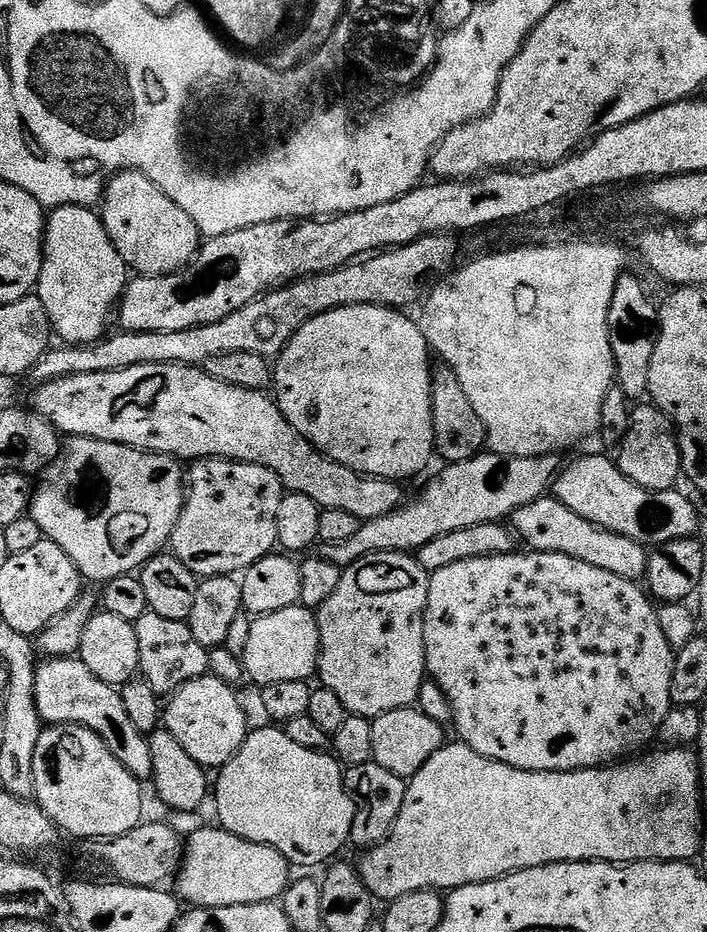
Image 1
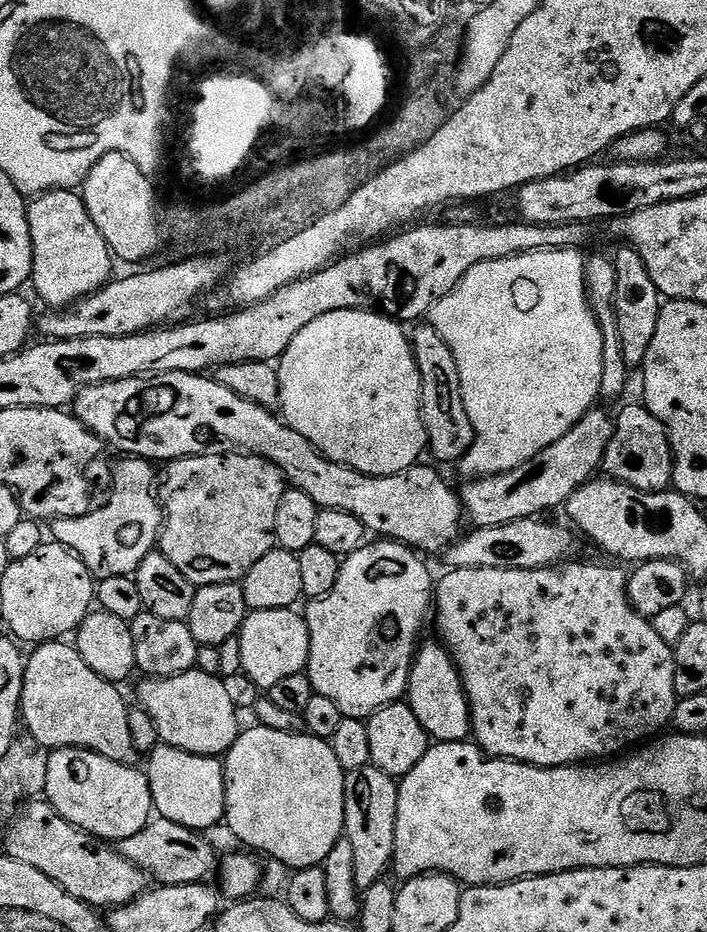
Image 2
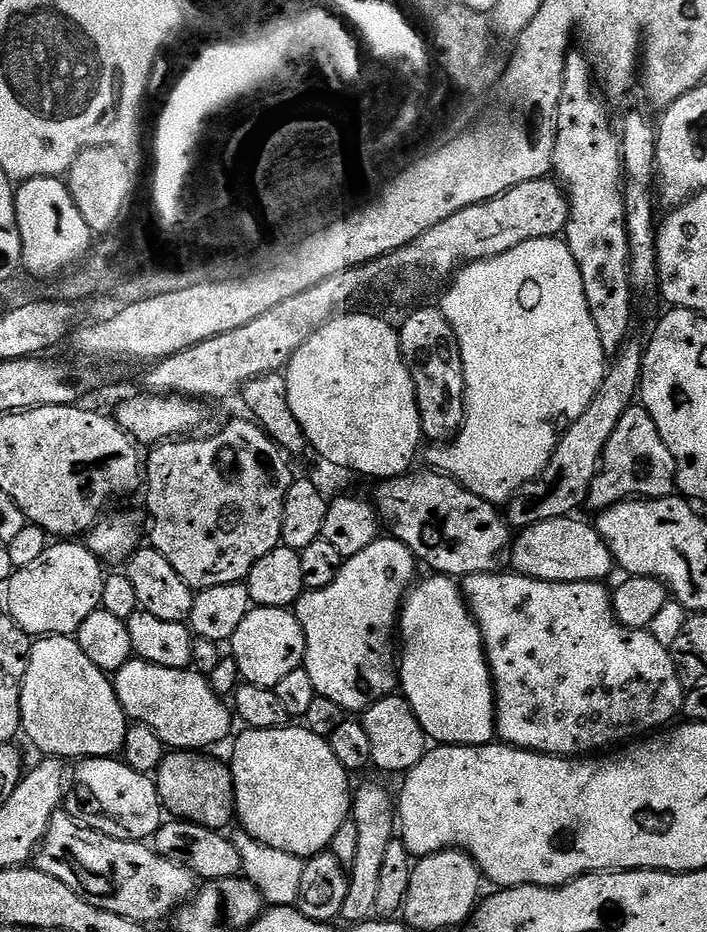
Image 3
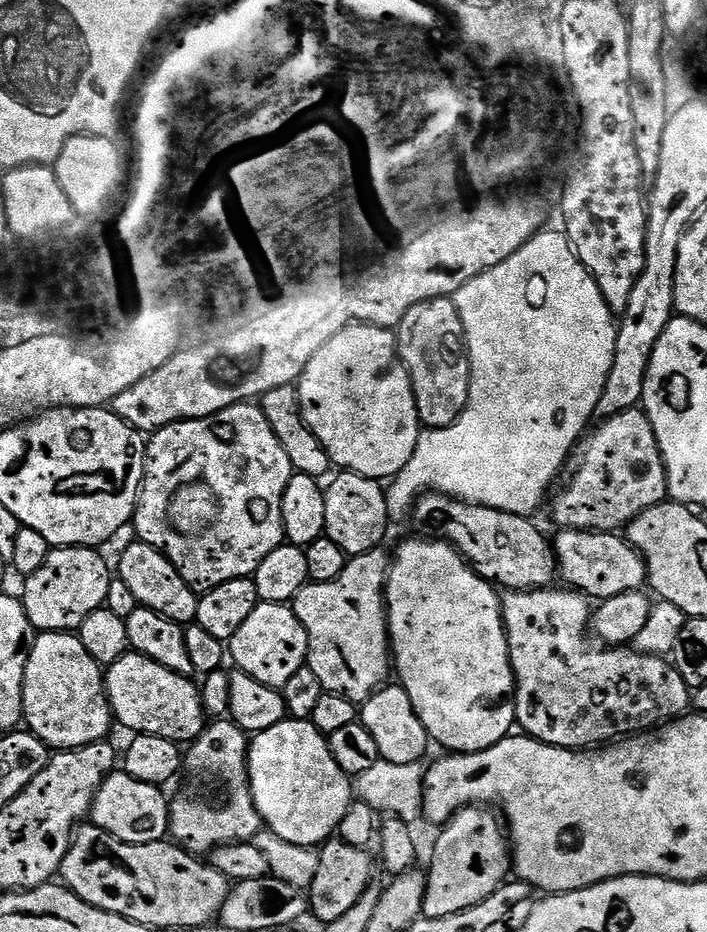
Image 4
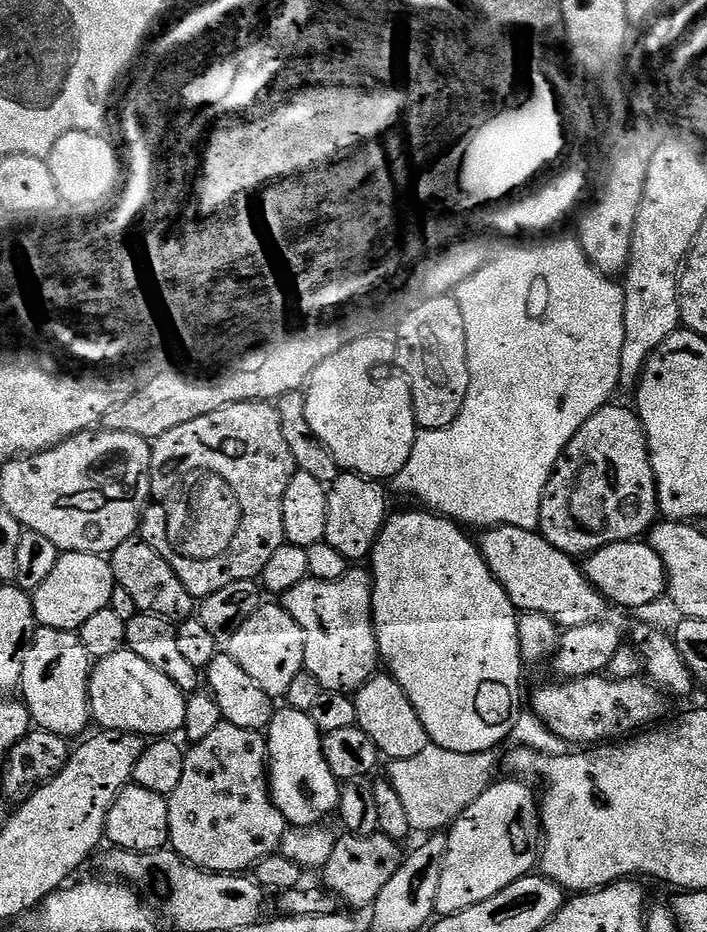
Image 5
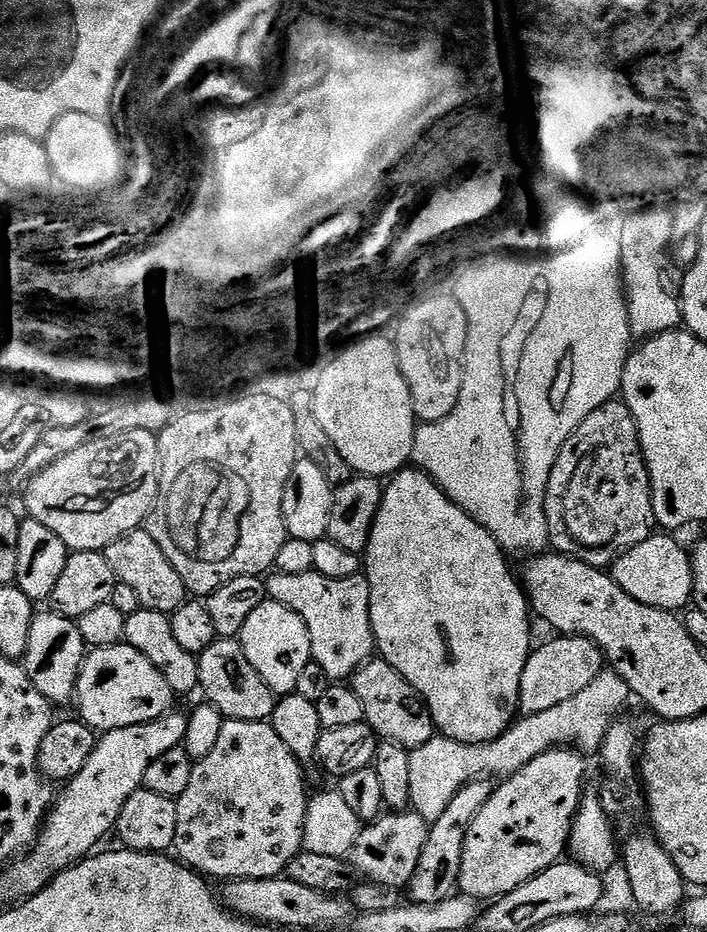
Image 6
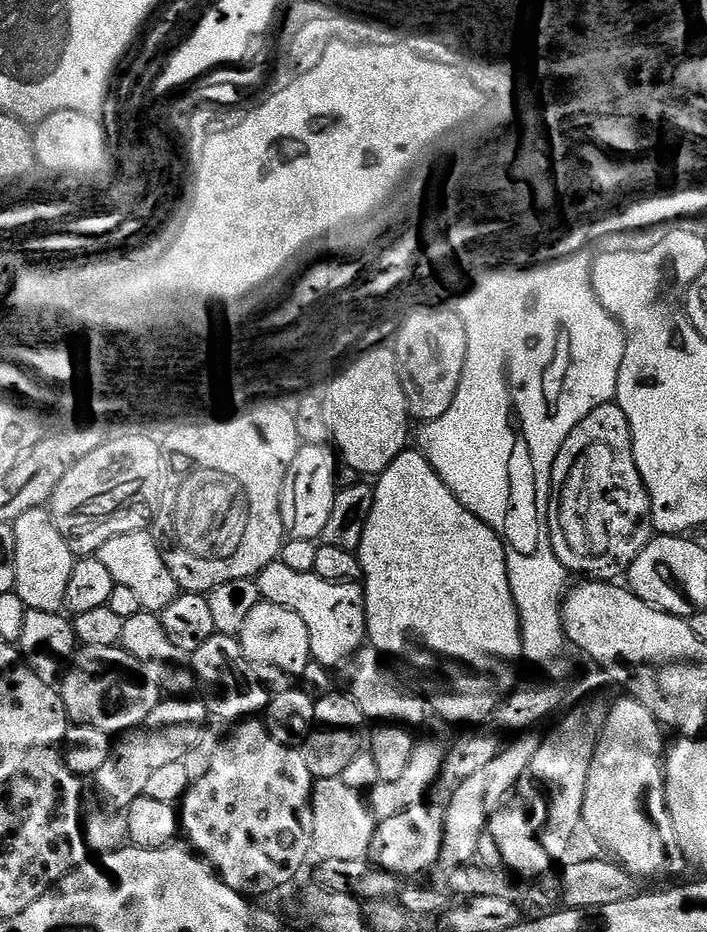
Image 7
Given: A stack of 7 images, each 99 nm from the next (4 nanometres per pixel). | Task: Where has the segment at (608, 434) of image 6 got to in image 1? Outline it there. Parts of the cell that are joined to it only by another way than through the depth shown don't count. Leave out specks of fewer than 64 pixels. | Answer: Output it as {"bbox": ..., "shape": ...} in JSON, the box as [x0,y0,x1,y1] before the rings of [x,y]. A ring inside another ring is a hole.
{"bbox":[618,402,682,492],"shape":[[[640,402],[631,409],[630,426],[626,438],[618,445],[618,463],[622,474],[638,486],[651,492],[671,492],[682,480],[680,466],[680,439],[676,437],[677,427],[660,408],[651,402]]]}

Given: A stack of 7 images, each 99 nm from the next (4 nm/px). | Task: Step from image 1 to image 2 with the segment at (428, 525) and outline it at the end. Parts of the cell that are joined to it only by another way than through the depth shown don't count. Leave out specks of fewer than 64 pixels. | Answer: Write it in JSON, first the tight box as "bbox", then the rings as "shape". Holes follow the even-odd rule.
{"bbox":[459,406,615,528],"shape":[[[594,406],[569,432],[562,434],[558,442],[546,446],[546,450],[542,450],[542,454],[530,462],[497,476],[469,479],[465,483],[468,485],[459,489],[467,519],[475,527],[489,528],[502,526],[506,522],[540,518],[548,514],[544,512],[563,509],[574,490],[588,483],[601,471],[606,446],[610,446],[615,429],[613,417],[607,416],[600,406]]]}

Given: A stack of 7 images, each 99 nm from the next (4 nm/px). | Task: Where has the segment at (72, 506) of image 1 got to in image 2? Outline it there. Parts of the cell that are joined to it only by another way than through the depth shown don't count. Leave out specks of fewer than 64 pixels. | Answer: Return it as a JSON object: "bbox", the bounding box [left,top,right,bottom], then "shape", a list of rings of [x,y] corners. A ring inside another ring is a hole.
{"bbox":[51,458,164,581],"shape":[[[120,458],[120,461],[116,464],[116,493],[113,494],[113,504],[109,508],[100,508],[97,510],[89,510],[85,516],[65,516],[57,519],[55,523],[51,525],[54,535],[55,543],[65,544],[70,551],[78,553],[81,558],[86,562],[86,566],[91,570],[92,575],[96,577],[97,581],[105,580],[106,578],[114,578],[115,576],[130,576],[136,573],[138,566],[150,555],[151,552],[157,547],[160,539],[160,529],[164,522],[164,514],[162,511],[162,505],[158,499],[158,472],[155,472],[153,461],[142,460],[139,458]]]}

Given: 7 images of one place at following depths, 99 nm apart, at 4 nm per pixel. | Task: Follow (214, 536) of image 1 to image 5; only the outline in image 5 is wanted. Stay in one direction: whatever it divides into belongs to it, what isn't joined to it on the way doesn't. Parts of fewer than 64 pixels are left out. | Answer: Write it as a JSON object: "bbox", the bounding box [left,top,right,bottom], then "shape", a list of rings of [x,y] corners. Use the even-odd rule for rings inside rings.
{"bbox":[139,400,297,598],"shape":[[[263,400],[227,404],[224,408],[214,408],[205,416],[166,430],[157,440],[151,441],[151,445],[152,495],[140,522],[139,539],[154,546],[158,554],[168,550],[164,520],[168,520],[172,484],[186,482],[190,476],[196,476],[206,468],[212,478],[230,482],[226,486],[236,486],[240,490],[236,500],[244,504],[244,526],[240,530],[242,540],[236,540],[226,558],[212,562],[171,560],[170,566],[193,598],[214,594],[214,590],[222,590],[222,586],[230,586],[230,582],[256,580],[263,573],[266,562],[270,562],[274,550],[286,543],[282,526],[282,498],[286,494],[286,486],[290,486],[292,473],[297,471],[282,430],[279,407]]]}

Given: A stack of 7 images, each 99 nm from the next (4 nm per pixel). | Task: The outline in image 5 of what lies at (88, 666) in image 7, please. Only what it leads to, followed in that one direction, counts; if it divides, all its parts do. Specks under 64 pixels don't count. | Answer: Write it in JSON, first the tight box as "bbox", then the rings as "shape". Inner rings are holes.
{"bbox":[92,650,188,738],"shape":[[[121,650],[96,660],[92,669],[92,719],[109,732],[134,732],[145,738],[168,738],[179,733],[186,722],[188,696],[162,670],[150,666],[138,654]]]}

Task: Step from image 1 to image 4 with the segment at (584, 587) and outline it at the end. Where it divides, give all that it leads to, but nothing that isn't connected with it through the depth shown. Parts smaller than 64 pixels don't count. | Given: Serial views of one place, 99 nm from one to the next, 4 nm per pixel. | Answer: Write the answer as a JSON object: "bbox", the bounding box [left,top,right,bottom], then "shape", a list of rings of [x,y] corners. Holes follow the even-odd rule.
{"bbox":[502,587,690,750],"shape":[[[556,587],[533,588],[531,592],[508,590],[502,596],[504,629],[508,632],[508,649],[512,659],[514,678],[516,679],[516,724],[523,735],[533,736],[536,740],[541,740],[550,746],[558,746],[559,748],[591,750],[597,746],[607,745],[609,742],[619,741],[621,738],[631,738],[641,732],[659,728],[661,724],[667,724],[669,720],[677,719],[689,711],[690,689],[688,683],[682,678],[682,674],[678,674],[675,664],[662,656],[642,654],[632,646],[595,646],[596,648],[592,648],[590,621],[594,608],[589,597],[579,590],[563,592],[562,589]]]}

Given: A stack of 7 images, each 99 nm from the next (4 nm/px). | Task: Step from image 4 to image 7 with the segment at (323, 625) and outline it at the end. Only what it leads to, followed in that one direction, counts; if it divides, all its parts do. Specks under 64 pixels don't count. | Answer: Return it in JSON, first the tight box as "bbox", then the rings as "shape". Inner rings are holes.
{"bbox":[255,562,368,670],"shape":[[[279,562],[266,566],[266,570],[255,577],[255,581],[261,597],[267,603],[280,604],[294,610],[302,622],[306,622],[312,659],[322,666],[329,670],[335,669],[335,664],[336,667],[343,665],[357,650],[365,647],[368,623],[364,609],[364,590],[360,584],[326,582],[326,578],[317,576],[315,572],[298,574],[298,570],[290,570]]]}

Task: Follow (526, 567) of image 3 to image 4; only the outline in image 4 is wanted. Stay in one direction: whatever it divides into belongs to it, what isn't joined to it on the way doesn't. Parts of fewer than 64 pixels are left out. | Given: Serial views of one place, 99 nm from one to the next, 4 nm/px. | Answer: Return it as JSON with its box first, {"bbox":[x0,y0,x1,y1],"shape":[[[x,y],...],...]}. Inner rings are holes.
{"bbox":[554,528,648,601],"shape":[[[566,528],[554,536],[556,566],[561,577],[569,580],[573,589],[579,590],[593,601],[614,598],[614,594],[638,592],[645,587],[648,565],[639,552],[623,535],[614,532],[587,532]]]}

